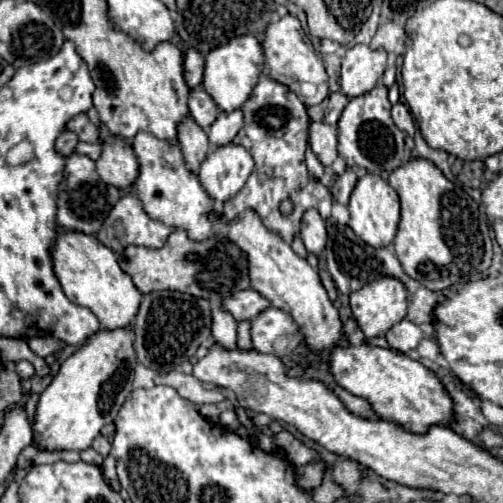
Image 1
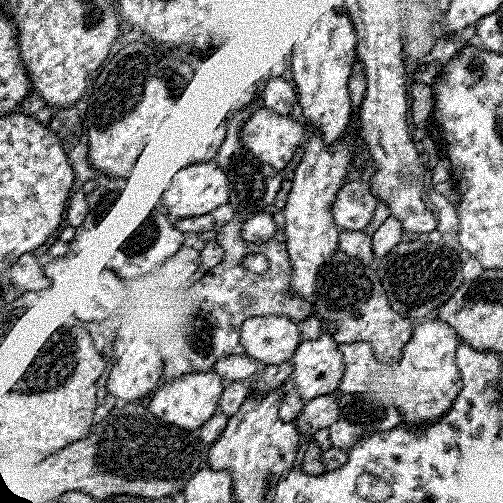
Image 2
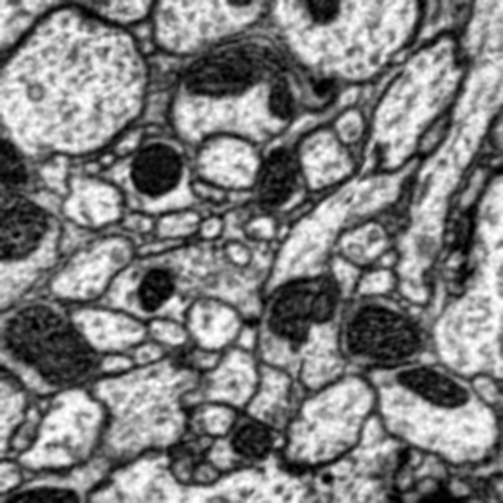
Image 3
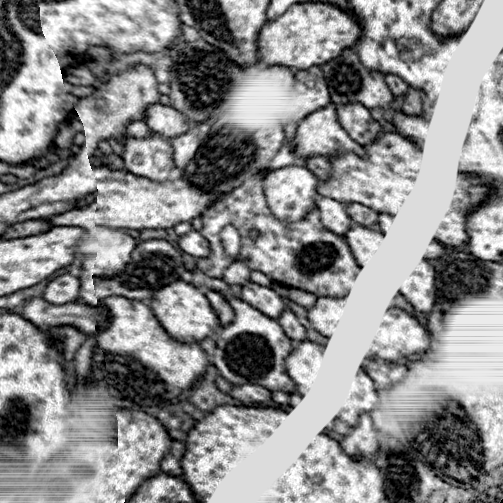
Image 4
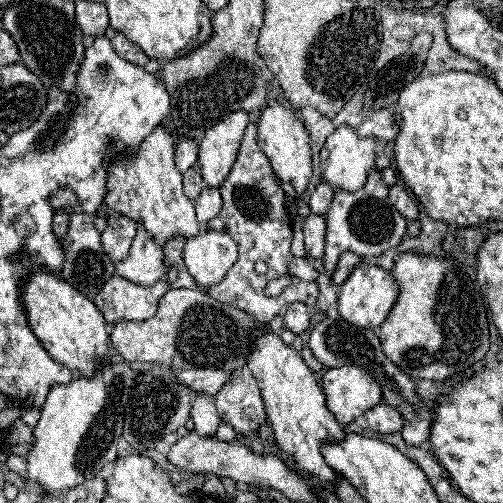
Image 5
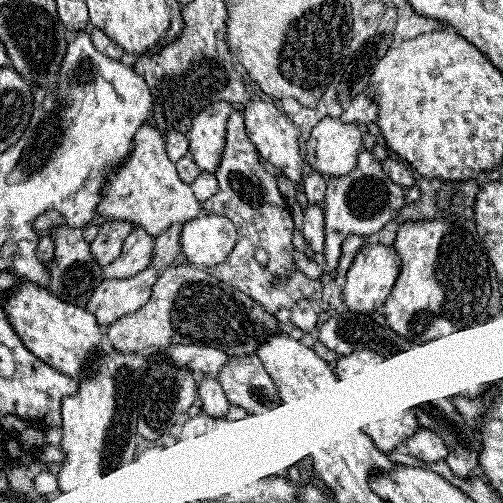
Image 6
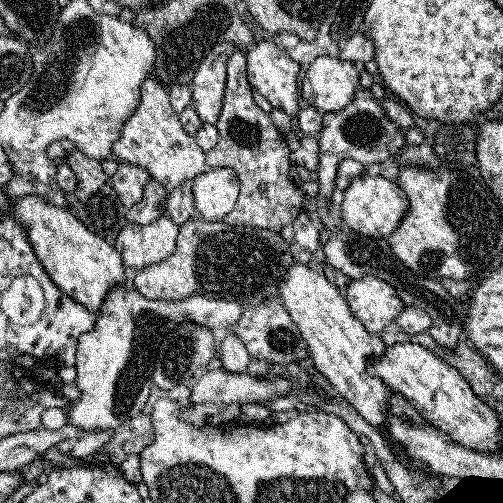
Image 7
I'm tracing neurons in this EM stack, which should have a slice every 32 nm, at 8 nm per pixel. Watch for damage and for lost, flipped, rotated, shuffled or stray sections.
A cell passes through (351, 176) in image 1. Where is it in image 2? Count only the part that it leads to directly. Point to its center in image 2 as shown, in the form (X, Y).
(202, 223)

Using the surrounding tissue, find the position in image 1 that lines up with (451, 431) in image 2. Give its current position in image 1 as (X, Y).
(30, 257)

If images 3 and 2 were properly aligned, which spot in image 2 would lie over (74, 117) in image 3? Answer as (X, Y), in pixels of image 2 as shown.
(20, 215)

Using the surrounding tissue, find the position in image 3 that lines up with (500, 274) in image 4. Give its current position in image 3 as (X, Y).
(42, 387)

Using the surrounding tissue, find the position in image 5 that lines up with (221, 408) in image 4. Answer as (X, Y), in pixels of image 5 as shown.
(433, 214)

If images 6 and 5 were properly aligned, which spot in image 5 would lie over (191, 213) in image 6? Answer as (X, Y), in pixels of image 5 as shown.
(192, 232)

